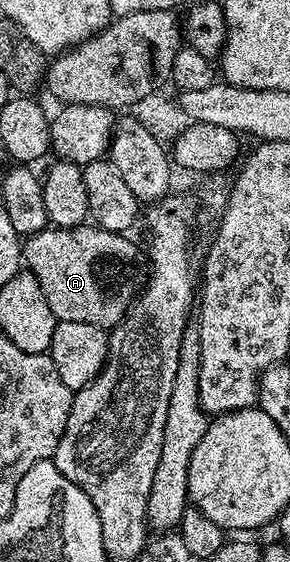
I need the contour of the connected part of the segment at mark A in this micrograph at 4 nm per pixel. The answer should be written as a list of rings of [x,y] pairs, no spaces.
[[[96,225],[50,226],[28,236],[23,243],[23,263],[39,281],[47,305],[58,323],[83,321],[87,325],[112,329],[123,318],[121,275],[129,271],[137,247],[124,234],[105,231]]]

